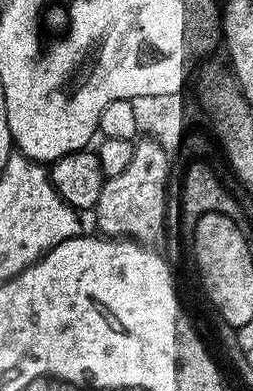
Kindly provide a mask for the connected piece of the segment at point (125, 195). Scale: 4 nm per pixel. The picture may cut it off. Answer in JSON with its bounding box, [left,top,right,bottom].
[92,137,171,245]

